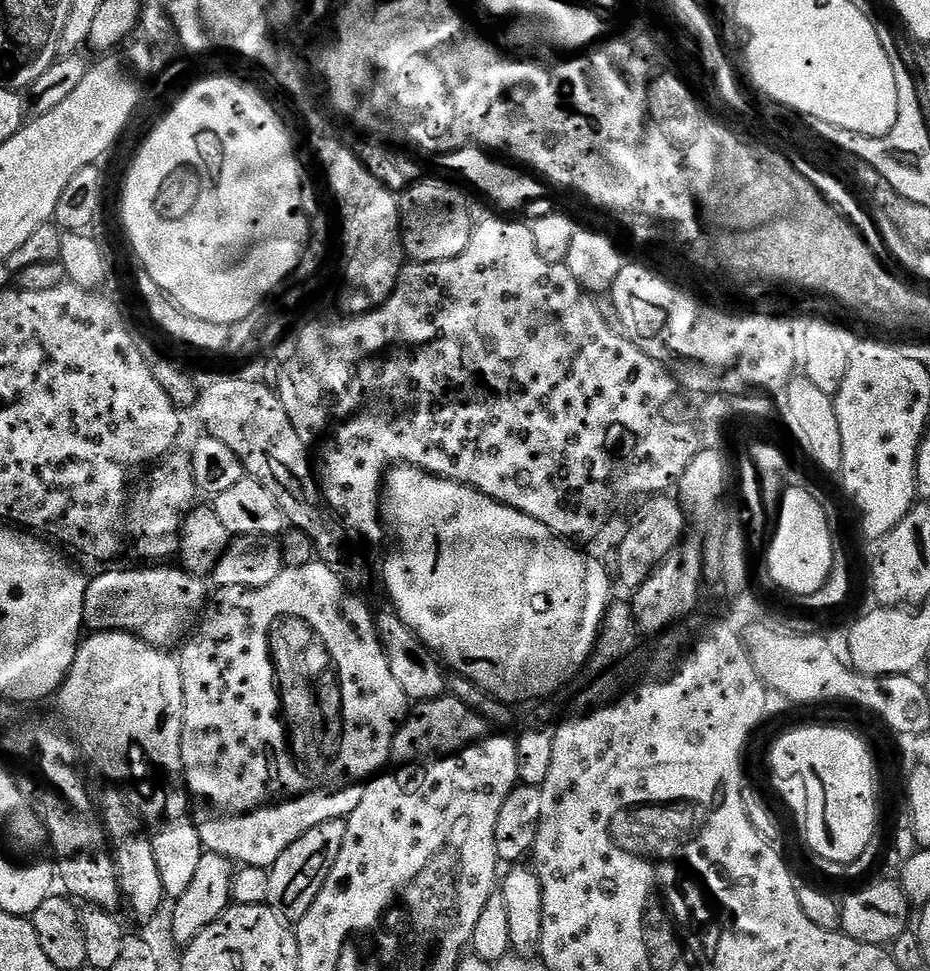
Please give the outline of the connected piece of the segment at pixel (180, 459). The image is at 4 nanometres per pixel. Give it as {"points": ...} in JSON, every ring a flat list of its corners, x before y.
{"points":[[173,450,167,456,157,460,155,464,147,469,144,481,140,485,135,485,131,493,126,509,126,532,136,543,136,552,140,556,145,556,148,562,164,562,167,556,175,557,180,551,180,531,184,525,184,520,192,513,193,508,197,507,198,489,194,476,194,466,192,457,187,451]]}

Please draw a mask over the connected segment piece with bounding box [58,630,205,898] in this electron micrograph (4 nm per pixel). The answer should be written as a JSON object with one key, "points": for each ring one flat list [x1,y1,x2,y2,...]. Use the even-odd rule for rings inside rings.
{"points":[[109,630,106,632,93,631,92,637,85,639,83,643,77,647,76,657,68,671,68,677,64,679,58,693,58,701,60,700,60,712,68,719,67,727,74,733,75,739,79,741,86,751,92,755,92,760,96,764,104,767,104,772,112,780,117,780,120,785,126,789,126,795,133,808,137,813,144,814,148,808,148,780,156,780,156,793,153,794,152,800,156,805,152,808,153,824,150,824,150,835,152,845,154,846,154,862,158,862,158,874,162,874,162,886,164,887,165,897,175,898,184,896,190,890,190,886,194,882,194,874,198,874,198,862,202,862,204,857,204,845,200,842,200,835,196,829,196,822,193,813,190,811,190,797,188,789,184,782,184,767,182,766,182,722,184,721,184,695,182,694,182,670,180,669,179,659,175,655,172,656,171,651,165,650,163,647,146,641,141,636,136,636,133,632,125,630]]}

